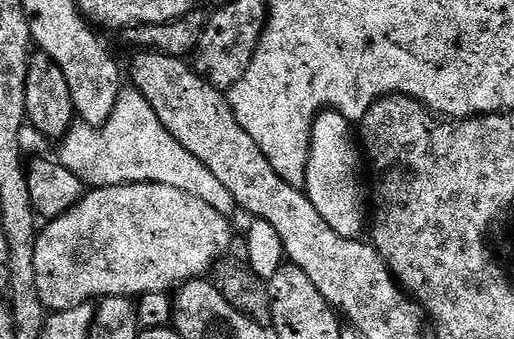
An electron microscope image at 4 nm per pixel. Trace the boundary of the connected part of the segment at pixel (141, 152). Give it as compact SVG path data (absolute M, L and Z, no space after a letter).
M120 89L117 104L104 126L76 121L58 146L57 161L83 181L84 187L124 186L130 182L169 184L169 188L181 188L181 192L205 200L205 204L217 208L217 212L228 216L236 213L229 188L225 188L193 152L185 152L185 148L165 132L165 124L157 120L157 112L149 108L149 100L145 100L137 89Z

